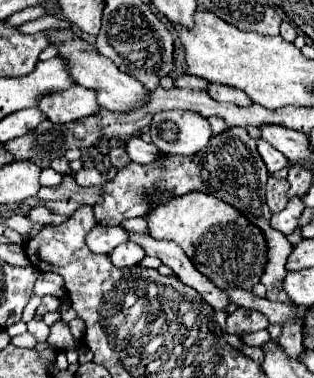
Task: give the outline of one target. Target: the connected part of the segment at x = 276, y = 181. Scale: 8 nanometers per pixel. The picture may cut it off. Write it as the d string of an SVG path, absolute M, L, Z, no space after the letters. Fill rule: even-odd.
M268 176L268 188L266 188L266 202L272 210L272 214L278 214L280 210L286 208L288 204L288 192L290 184L286 182L286 178L274 178L274 176Z

